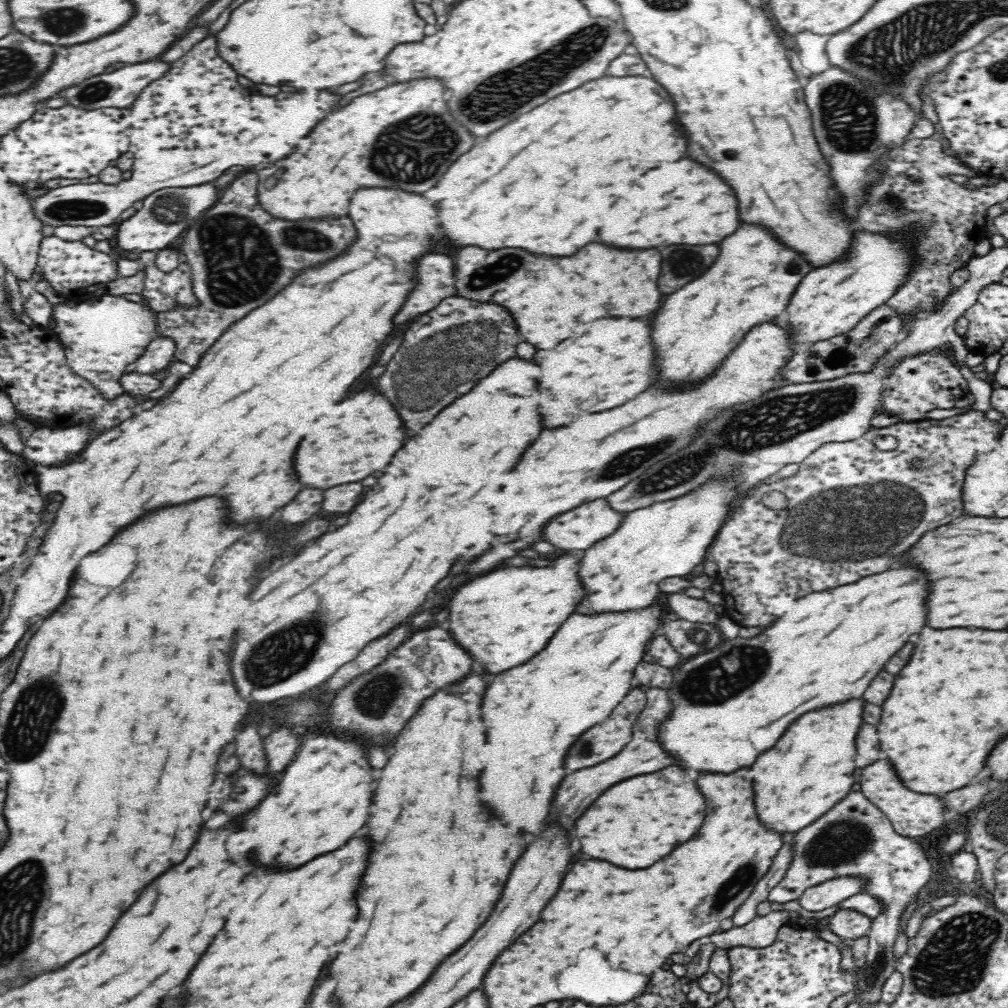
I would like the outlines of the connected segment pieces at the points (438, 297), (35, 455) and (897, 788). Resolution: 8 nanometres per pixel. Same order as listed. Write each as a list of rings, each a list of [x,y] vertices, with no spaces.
[[[430,254],[420,258],[420,284],[412,292],[404,310],[396,316],[396,324],[412,321],[436,308],[445,298],[456,292],[456,260],[448,254]]]
[[[87,424],[62,430],[36,428],[26,440],[22,453],[34,466],[56,467],[86,448],[88,432]]]
[[[880,760],[874,762],[872,766],[866,766],[860,770],[860,792],[864,792],[866,798],[874,805],[878,806],[892,824],[894,831],[900,837],[922,837],[932,831],[942,828],[947,822],[947,808],[944,805],[942,795],[938,794],[918,794],[914,790],[908,790],[900,776],[896,774],[894,766],[890,760]]]

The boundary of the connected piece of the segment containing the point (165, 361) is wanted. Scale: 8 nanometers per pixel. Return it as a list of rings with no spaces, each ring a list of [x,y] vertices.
[[[161,334],[148,346],[143,356],[127,367],[127,371],[152,375],[154,372],[166,370],[166,366],[174,362],[176,350],[176,342]]]

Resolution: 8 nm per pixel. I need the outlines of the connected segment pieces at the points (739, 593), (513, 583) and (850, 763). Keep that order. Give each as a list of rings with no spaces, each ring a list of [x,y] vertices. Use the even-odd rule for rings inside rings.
[[[973,410],[942,420],[924,418],[912,422],[899,420],[886,427],[872,425],[856,440],[823,444],[793,475],[751,490],[732,510],[708,550],[710,559],[718,565],[716,576],[723,586],[725,614],[740,626],[763,629],[792,610],[796,598],[884,572],[894,562],[906,558],[926,532],[962,516],[960,498],[965,472],[994,450],[1004,426],[1006,421],[988,420],[983,412]],[[878,434],[896,436],[898,448],[889,452],[876,449],[874,436]],[[926,460],[931,460],[934,466],[923,466],[921,463]],[[774,490],[787,498],[787,506],[781,510],[768,508],[762,501],[764,494]]]
[[[566,552],[542,568],[502,568],[468,582],[450,602],[450,630],[458,642],[494,674],[524,664],[548,644],[560,624],[574,614],[586,598],[588,592],[580,580],[580,562],[582,558],[578,554]]]
[[[852,698],[834,706],[824,706],[810,710],[796,718],[784,732],[784,736],[776,742],[772,750],[766,750],[756,758],[752,764],[752,776],[754,776],[754,792],[756,792],[756,808],[762,818],[762,822],[774,830],[780,832],[800,832],[810,826],[812,820],[820,818],[824,812],[828,812],[834,804],[840,802],[854,784],[852,774],[856,772],[856,736],[864,724],[864,700]]]

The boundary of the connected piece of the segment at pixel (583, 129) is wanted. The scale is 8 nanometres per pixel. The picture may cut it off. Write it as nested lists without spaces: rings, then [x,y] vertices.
[[[602,76],[558,94],[536,106],[460,156],[444,174],[438,188],[448,188],[440,220],[454,246],[478,244],[482,248],[522,246],[548,256],[568,256],[584,244],[598,240],[602,216],[618,198],[630,195],[634,182],[642,182],[654,168],[666,168],[688,152],[688,136],[676,120],[676,102],[668,90],[648,76]]]

